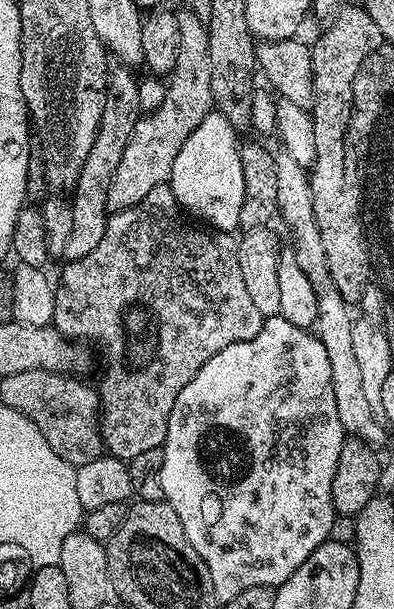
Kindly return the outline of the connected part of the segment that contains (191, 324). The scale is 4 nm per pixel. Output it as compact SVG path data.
M164 184L152 188L149 196L141 200L141 204L133 204L133 208L116 210L108 217L105 237L97 243L97 248L93 248L89 256L81 256L81 260L67 262L64 265L63 275L54 287L55 307L52 316L56 330L60 330L66 338L72 340L96 342L97 345L104 346L107 350L124 350L127 353L127 362L105 363L103 379L97 382L101 411L99 430L103 434L104 451L112 458L130 460L141 456L141 452L160 449L169 432L169 412L173 412L173 403L177 401L177 396L181 396L181 388L185 388L185 384L189 384L189 380L193 380L193 376L197 376L197 372L201 372L201 368L205 368L205 364L209 364L209 360L213 360L213 356L217 356L221 348L229 348L229 344L241 344L241 340L253 340L253 336L257 336L257 332L261 332L263 327L265 315L257 312L252 298L249 297L249 291L245 289L245 280L241 277L241 260L236 235L221 230L200 228L198 225L190 226L190 224L195 225L185 217L178 200L173 196L170 185Z

